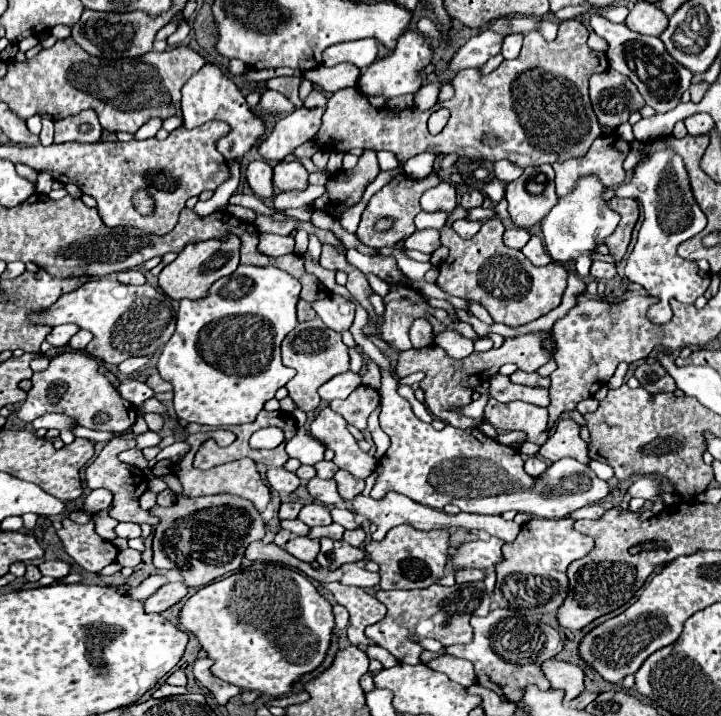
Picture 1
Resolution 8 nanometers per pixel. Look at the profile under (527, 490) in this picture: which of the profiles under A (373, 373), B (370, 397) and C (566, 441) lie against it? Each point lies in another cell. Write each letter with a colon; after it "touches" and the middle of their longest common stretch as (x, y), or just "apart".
A: touches (380, 371)
B: touches (379, 397)
C: touches (569, 457)

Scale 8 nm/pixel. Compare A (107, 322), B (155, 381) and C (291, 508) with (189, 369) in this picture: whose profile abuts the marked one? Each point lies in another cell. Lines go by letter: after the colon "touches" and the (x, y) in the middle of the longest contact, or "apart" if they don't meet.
A: touches (173, 331)
B: touches (164, 379)
C: apart

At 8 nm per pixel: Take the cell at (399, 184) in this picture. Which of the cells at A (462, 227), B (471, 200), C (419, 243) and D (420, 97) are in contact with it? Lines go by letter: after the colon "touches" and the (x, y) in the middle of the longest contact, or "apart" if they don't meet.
A: apart
B: apart
C: touches (408, 237)
D: apart

